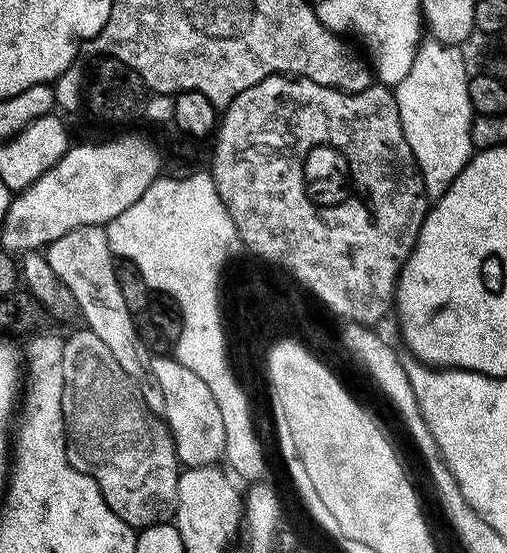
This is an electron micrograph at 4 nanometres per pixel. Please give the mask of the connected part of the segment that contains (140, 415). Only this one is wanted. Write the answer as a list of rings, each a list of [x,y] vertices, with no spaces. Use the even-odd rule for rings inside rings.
[[[88,327],[80,328],[75,330],[69,338],[66,336],[61,343],[61,350],[63,351],[63,403],[61,410],[65,420],[65,436],[67,438],[65,450],[69,453],[69,461],[79,472],[86,473],[91,479],[95,479],[107,507],[111,507],[111,511],[115,511],[115,515],[119,515],[119,519],[123,519],[123,523],[132,525],[134,530],[140,531],[146,529],[149,525],[163,525],[172,522],[177,511],[179,462],[177,448],[173,446],[173,437],[169,433],[168,426],[165,425],[158,414],[151,412],[146,407],[144,399],[141,398],[141,390],[131,384],[129,376],[123,371],[123,367],[119,367],[119,363],[115,363],[115,355],[111,355],[107,343],[103,343],[103,339],[99,339],[99,335],[95,335],[95,331],[91,331]]]

